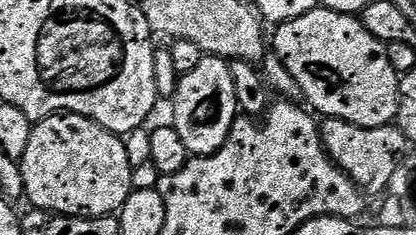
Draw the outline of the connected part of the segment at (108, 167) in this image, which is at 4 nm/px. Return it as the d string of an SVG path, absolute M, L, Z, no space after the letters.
M55 114L37 121L32 138L28 138L28 150L24 150L20 163L26 187L25 199L45 212L59 212L65 216L113 216L122 211L132 191L132 169L125 139L101 128L86 116Z

